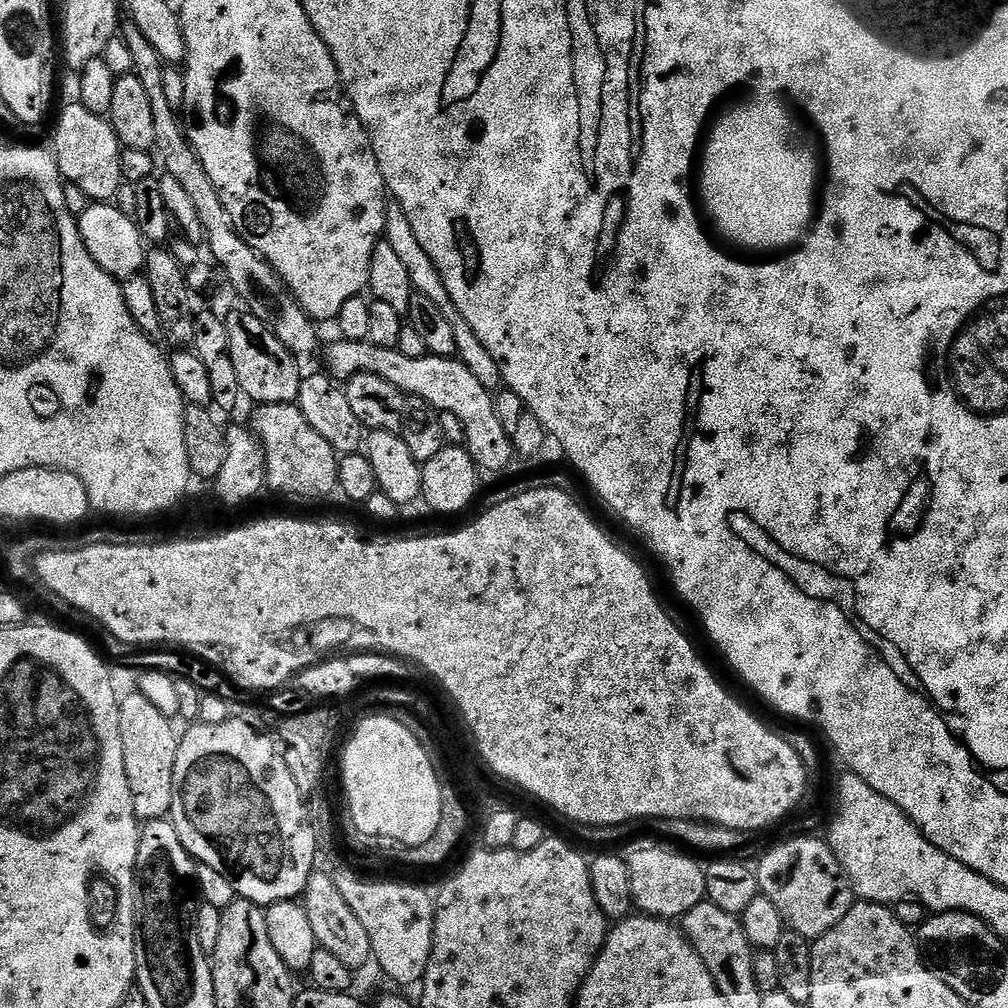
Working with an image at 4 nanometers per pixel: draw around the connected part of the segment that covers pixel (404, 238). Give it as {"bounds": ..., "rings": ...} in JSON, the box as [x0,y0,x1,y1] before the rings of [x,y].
{"bounds":[383,202,501,394],"rings":[[[395,202],[388,204],[388,213],[384,219],[383,239],[390,242],[390,247],[394,249],[394,254],[398,254],[398,259],[406,266],[414,292],[430,298],[435,306],[438,306],[446,321],[450,322],[450,327],[454,334],[454,342],[456,343],[455,355],[458,359],[468,367],[470,374],[474,374],[474,378],[478,378],[478,382],[482,382],[482,386],[487,392],[495,394],[501,391],[500,364],[494,362],[494,358],[490,358],[490,350],[486,350],[486,346],[482,346],[482,342],[478,342],[478,334],[474,334],[474,330],[470,330],[466,318],[462,318],[462,314],[458,314],[450,294],[446,294],[446,286],[438,274],[434,262],[430,262],[430,256],[426,254],[426,250],[422,250],[422,246],[418,243],[418,238],[414,238],[414,230],[410,230],[410,218],[406,218],[406,214],[400,209],[400,205]]]}

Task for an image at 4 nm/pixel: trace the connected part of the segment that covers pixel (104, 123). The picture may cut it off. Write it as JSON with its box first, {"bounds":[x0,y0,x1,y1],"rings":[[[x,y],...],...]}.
{"bounds":[54,102,124,203],"rings":[[[79,102],[66,105],[58,116],[54,150],[61,177],[67,183],[78,185],[91,201],[105,203],[115,199],[124,182],[122,145],[105,117],[94,115]]]}

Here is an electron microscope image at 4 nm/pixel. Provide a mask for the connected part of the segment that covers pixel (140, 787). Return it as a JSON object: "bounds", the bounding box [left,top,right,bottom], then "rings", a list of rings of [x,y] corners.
{"bounds":[118,690,178,822],"rings":[[[136,690],[129,696],[119,697],[119,716],[118,754],[120,750],[120,760],[124,763],[123,783],[132,795],[132,811],[140,822],[167,817],[172,811],[172,779],[178,743],[178,732],[172,729],[173,721]]]}

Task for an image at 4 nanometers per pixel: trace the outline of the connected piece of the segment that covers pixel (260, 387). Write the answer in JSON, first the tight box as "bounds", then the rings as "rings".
{"bounds":[226,310,302,405],"rings":[[[239,310],[226,316],[226,342],[230,346],[230,362],[234,362],[234,370],[238,373],[238,386],[245,397],[253,401],[253,405],[262,404],[296,404],[299,398],[299,386],[302,379],[302,371],[298,365],[297,357],[288,351],[286,345],[277,338],[265,324],[258,318],[254,318],[251,312]]]}

